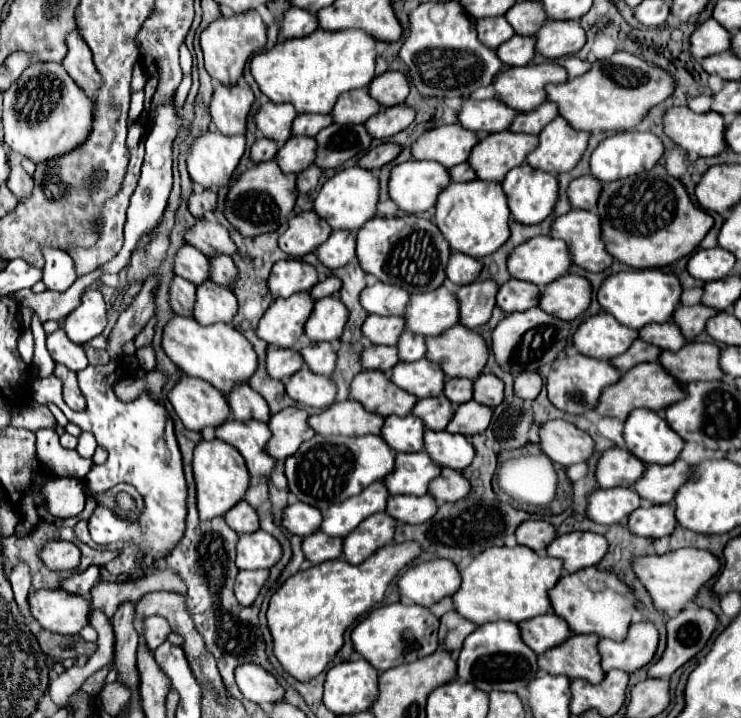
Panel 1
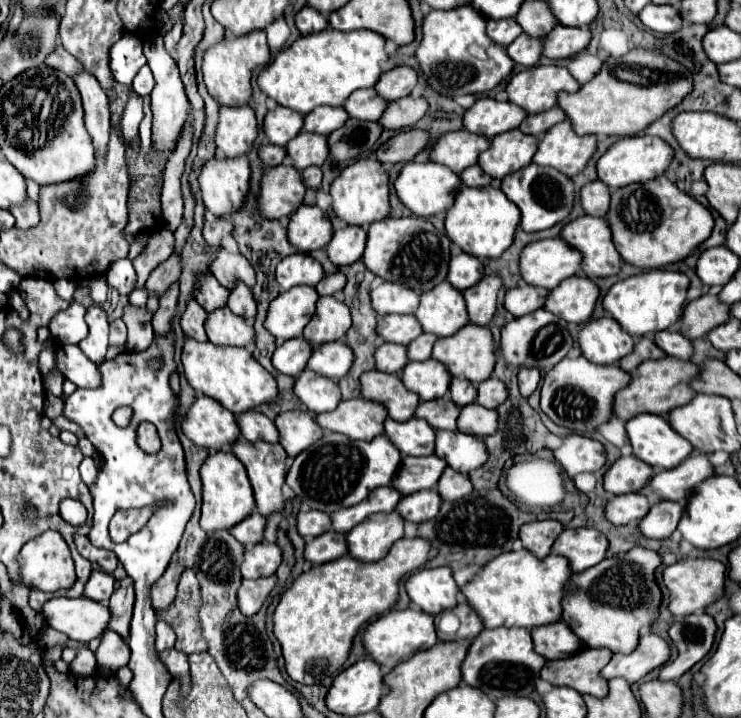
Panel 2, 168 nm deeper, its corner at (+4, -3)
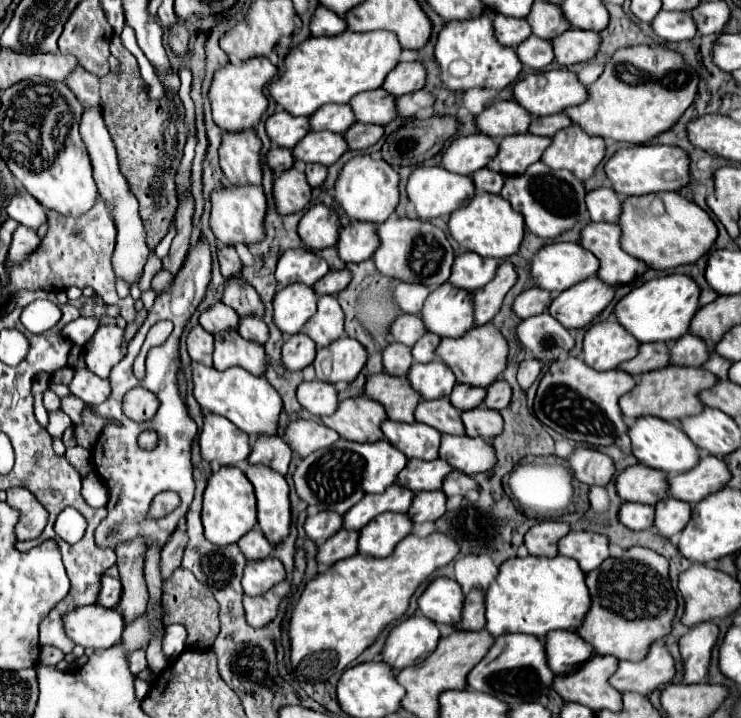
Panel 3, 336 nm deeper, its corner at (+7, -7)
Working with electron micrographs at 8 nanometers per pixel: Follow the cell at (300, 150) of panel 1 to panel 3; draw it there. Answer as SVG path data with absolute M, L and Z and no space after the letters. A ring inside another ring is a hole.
M308 132L304 140L300 140L294 148L292 154L298 162L310 164L318 162L324 166L332 166L346 150L346 142L342 134L334 132Z

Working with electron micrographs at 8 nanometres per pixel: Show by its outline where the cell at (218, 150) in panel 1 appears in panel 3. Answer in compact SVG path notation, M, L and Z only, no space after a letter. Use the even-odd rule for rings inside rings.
M246 184L246 188L234 188L234 186L222 186L222 188L214 188L214 192L210 194L210 226L214 236L222 242L222 244L252 244L252 242L260 242L264 238L264 214L266 214L266 198L262 192L262 186L250 186Z

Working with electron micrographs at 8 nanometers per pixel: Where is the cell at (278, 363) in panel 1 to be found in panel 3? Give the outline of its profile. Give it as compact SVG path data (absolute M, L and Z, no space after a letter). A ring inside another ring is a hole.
M302 332L286 338L286 342L282 346L282 366L286 370L292 370L292 372L310 366L314 356L316 356L314 342L306 334L302 334Z

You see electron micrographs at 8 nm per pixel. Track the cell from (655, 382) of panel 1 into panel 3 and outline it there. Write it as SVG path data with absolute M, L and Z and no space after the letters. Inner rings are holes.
M666 366L660 370L650 370L640 374L636 386L620 398L620 410L626 418L638 416L658 416L668 422L676 422L684 416L698 414L704 406L698 398L700 390L706 390L716 384L716 376L704 368L682 368L682 366Z

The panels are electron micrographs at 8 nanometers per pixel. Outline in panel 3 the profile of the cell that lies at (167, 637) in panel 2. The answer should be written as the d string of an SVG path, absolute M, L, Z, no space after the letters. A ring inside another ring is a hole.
M172 624L166 628L164 632L164 640L162 640L162 652L164 656L178 656L186 646L186 630L182 624Z

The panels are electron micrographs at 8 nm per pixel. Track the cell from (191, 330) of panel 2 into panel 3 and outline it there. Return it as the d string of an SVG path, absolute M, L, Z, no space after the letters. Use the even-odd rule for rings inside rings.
M200 324L194 326L188 334L188 354L190 354L190 358L210 366L212 364L212 348L214 348L214 336L210 336Z

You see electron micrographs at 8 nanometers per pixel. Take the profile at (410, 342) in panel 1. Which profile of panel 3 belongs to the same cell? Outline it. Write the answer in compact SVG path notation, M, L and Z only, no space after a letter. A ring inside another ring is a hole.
M426 332L426 334L414 344L414 348L412 348L414 360L416 360L416 362L424 362L424 364L430 362L430 360L434 360L434 350L436 350L438 344L440 344L440 336Z

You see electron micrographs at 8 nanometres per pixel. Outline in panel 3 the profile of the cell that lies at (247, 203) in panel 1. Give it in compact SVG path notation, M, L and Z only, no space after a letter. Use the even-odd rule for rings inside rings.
M298 166L282 172L274 180L274 188L272 188L274 204L276 204L278 212L282 212L282 216L304 210L306 204L310 202L310 192L312 192L312 188L308 186L306 176L304 176L302 168L298 168Z

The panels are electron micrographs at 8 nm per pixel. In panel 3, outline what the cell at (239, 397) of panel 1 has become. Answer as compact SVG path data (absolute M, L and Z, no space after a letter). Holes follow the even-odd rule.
M258 436L252 444L252 452L248 456L250 464L266 464L278 470L280 474L288 472L288 464L292 458L292 450L280 436Z

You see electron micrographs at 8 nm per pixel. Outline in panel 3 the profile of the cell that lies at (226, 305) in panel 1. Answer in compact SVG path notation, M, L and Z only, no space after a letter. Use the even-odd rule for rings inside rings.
M218 332L214 336L214 368L226 370L230 366L242 366L248 372L262 376L266 370L266 354L262 344L242 340L238 332Z

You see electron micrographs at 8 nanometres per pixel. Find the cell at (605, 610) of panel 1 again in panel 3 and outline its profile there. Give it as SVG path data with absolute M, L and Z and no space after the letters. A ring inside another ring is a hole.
M642 546L624 550L620 558L608 558L600 568L588 572L586 586L592 604L576 634L592 644L596 654L638 662L654 640L670 632L678 604L668 578L668 560L658 552Z

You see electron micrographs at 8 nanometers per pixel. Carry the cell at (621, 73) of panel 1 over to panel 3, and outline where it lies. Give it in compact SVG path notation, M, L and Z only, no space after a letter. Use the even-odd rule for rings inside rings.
M630 46L614 52L612 60L606 64L602 76L588 86L588 100L578 106L570 106L564 112L570 116L574 124L578 124L586 134L612 138L616 142L644 144L666 132L676 124L676 120L684 114L684 110L694 102L698 90L698 74L682 60L682 56L674 50L666 50L662 46Z

